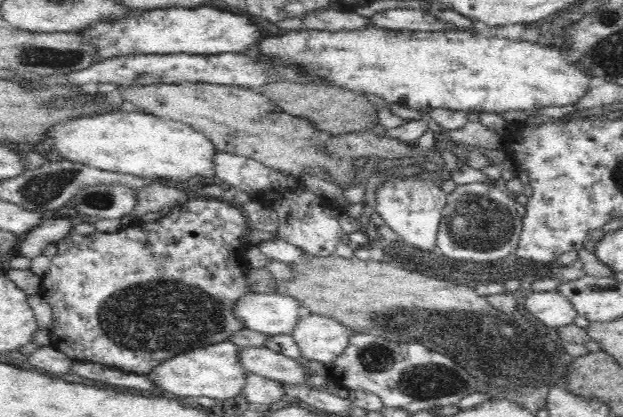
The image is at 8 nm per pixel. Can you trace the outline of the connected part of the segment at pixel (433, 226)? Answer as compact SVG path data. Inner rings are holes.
M396 177L384 181L376 191L376 212L404 241L424 253L433 253L438 246L438 233L446 205L446 193L433 180Z

